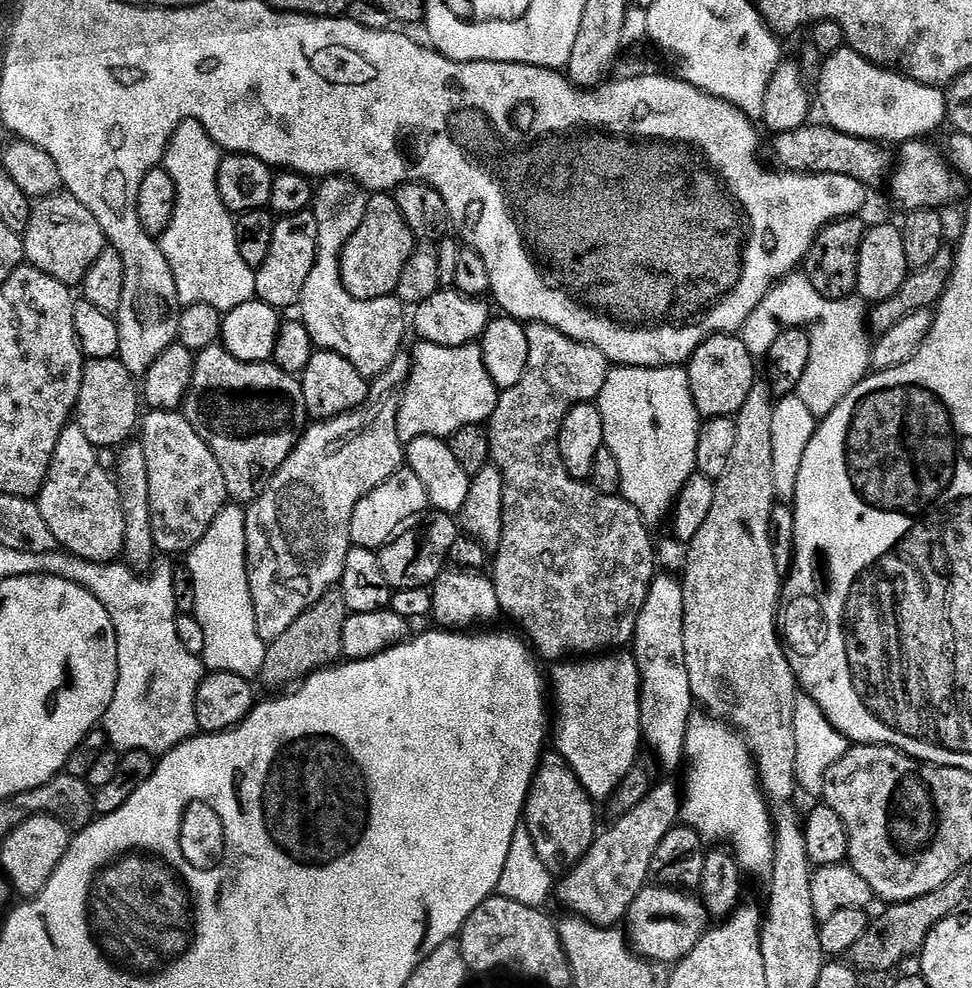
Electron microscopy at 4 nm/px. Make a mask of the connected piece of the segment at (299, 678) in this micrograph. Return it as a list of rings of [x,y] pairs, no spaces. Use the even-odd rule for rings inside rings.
[[[338,590],[328,592],[314,602],[282,634],[282,638],[271,641],[266,650],[266,662],[262,662],[258,680],[268,688],[288,690],[320,672],[331,668],[344,655],[344,627],[350,613],[344,596]],[[292,684],[292,685],[291,685]]]

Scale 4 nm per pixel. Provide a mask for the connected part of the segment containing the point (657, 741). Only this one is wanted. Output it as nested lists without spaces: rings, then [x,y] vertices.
[[[658,574],[652,580],[650,590],[646,594],[646,602],[642,606],[642,614],[638,614],[638,626],[636,627],[636,635],[633,636],[630,645],[632,656],[636,659],[636,665],[640,671],[640,730],[642,733],[642,740],[645,745],[650,747],[651,755],[656,757],[657,765],[661,769],[664,768],[668,772],[676,772],[685,767],[686,764],[686,734],[688,727],[694,715],[694,701],[692,699],[692,691],[690,690],[690,674],[686,674],[686,634],[684,633],[684,586],[679,579],[676,580],[672,576],[664,576]]]

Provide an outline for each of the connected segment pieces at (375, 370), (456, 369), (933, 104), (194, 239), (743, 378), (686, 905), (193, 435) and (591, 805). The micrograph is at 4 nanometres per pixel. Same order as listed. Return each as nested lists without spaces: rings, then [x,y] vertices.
[[[329,176],[319,181],[314,211],[320,248],[316,251],[314,270],[302,290],[298,312],[301,312],[302,322],[308,327],[317,349],[342,354],[342,358],[354,362],[363,376],[375,378],[401,355],[404,335],[410,332],[410,320],[408,316],[404,317],[406,306],[395,295],[359,300],[346,290],[340,276],[340,257],[354,230],[362,226],[362,218],[366,218],[368,213],[369,199],[369,193],[350,176]]]
[[[417,343],[417,348],[410,352],[412,357],[412,370],[402,389],[400,409],[396,419],[398,438],[405,445],[422,435],[450,438],[458,430],[466,426],[484,424],[492,419],[496,403],[500,401],[500,392],[496,383],[490,378],[490,370],[486,370],[484,349],[475,343],[460,345],[457,348],[434,345],[430,343]]]
[[[850,46],[825,59],[818,90],[825,123],[840,133],[884,144],[923,139],[947,121],[947,93],[937,85],[918,83],[905,73],[873,63]]]
[[[190,119],[182,126],[178,126],[162,161],[162,166],[168,171],[170,178],[174,178],[176,209],[170,226],[159,237],[158,243],[176,271],[176,285],[181,305],[205,304],[214,306],[223,314],[257,299],[257,295],[256,269],[246,262],[246,258],[242,258],[240,239],[236,233],[236,220],[233,213],[229,212],[228,207],[222,202],[222,194],[218,188],[221,159],[222,149],[212,141],[203,123]]]
[[[739,335],[712,336],[702,342],[686,365],[688,380],[692,384],[692,397],[701,417],[735,417],[746,406],[750,390],[758,382],[756,376],[757,357],[746,348]]]
[[[645,886],[634,898],[626,917],[626,935],[628,943],[632,945],[632,951],[637,956],[665,966],[675,966],[680,960],[686,958],[694,946],[703,938],[710,928],[710,917],[707,908],[699,895],[689,894],[687,891],[678,888],[666,888],[663,886]]]
[[[180,410],[149,411],[139,425],[138,439],[142,450],[146,450],[146,467],[150,473],[150,518],[154,522],[156,551],[160,554],[187,554],[195,544],[202,542],[206,530],[210,530],[210,522],[214,522],[214,518],[218,518],[225,504],[229,503],[230,497],[226,490],[222,466],[218,464],[218,458],[214,456],[207,442],[200,437],[198,430],[190,426],[190,422]]]
[[[549,751],[536,769],[522,820],[534,838],[538,856],[553,874],[563,874],[578,866],[578,862],[596,841],[598,827],[595,807],[597,805],[592,797],[559,751]]]

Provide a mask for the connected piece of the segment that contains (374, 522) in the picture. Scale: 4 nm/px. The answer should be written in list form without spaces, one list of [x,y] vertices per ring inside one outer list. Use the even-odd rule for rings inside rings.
[[[402,466],[397,472],[390,474],[390,478],[382,482],[382,486],[370,490],[370,494],[361,498],[358,506],[354,506],[354,518],[350,522],[350,538],[353,545],[379,550],[395,540],[413,522],[419,521],[429,508],[426,486],[411,468]]]

